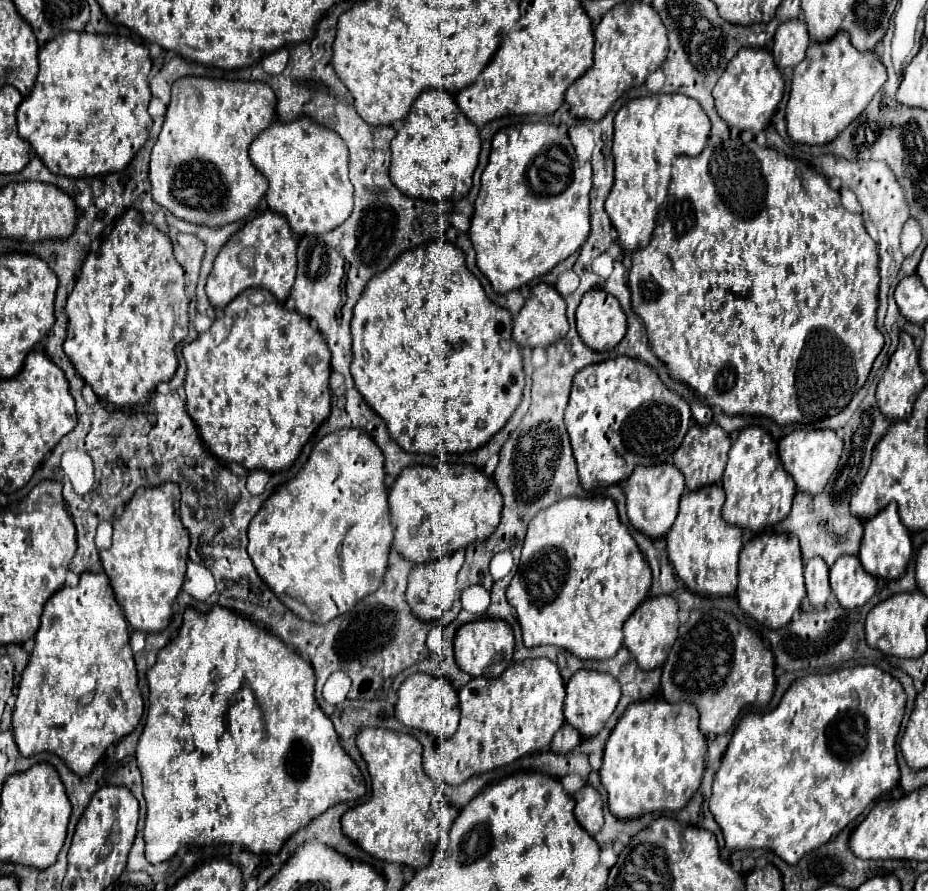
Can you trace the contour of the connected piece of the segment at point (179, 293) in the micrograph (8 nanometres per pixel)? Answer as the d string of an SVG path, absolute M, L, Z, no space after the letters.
M128 209L114 225L106 241L94 247L82 265L66 305L68 335L64 351L78 375L94 393L114 407L146 405L156 391L156 385L170 381L178 369L176 345L188 335L188 297L184 289L184 269L176 261L172 241L152 223L146 223L142 213Z

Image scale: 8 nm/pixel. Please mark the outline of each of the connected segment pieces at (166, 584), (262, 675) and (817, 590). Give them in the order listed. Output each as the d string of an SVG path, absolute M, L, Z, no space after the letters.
M164 483L160 487L148 487L148 489L140 487L134 493L132 501L126 505L122 517L112 521L114 525L112 547L100 551L100 561L104 565L104 573L110 579L116 601L124 609L124 615L132 625L132 629L142 633L158 633L168 627L172 617L172 605L184 583L190 539L188 539L188 529L182 525L178 515L178 499L180 499L180 489L174 483Z
M214 605L210 613L202 615L196 609L186 609L184 613L184 625L178 633L178 639L170 641L158 651L158 659L154 667L146 673L148 685L150 685L150 709L146 717L144 733L138 739L136 759L138 769L142 773L144 781L144 799L148 803L146 811L146 827L144 827L144 839L146 839L146 859L150 863L162 863L168 861L176 851L184 845L214 845L214 843L238 843L244 849L252 853L278 853L282 845L302 827L312 823L312 819L320 817L326 809L350 801L360 799L366 793L366 783L356 767L356 763L346 755L342 749L338 735L334 731L332 721L322 713L322 709L316 703L314 697L314 671L308 661L304 661L294 649L286 647L280 637L272 635L270 631L258 627L250 619L238 615L232 609Z
M814 557L814 561L808 561L804 567L804 579L810 605L824 607L832 595L828 583L828 565L820 557Z

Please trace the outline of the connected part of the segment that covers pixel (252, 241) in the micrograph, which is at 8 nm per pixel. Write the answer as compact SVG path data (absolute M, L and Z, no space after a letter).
M266 211L252 221L248 221L234 237L220 249L214 267L206 281L206 295L216 309L224 309L238 293L250 287L268 289L280 303L290 295L296 277L296 239L288 221L274 213Z

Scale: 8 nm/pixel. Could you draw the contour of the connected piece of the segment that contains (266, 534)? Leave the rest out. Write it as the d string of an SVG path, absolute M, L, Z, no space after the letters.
M340 429L318 441L304 469L266 499L262 509L252 517L248 527L248 555L260 579L300 619L328 623L382 585L394 537L384 477L382 451L374 445L374 439L362 433L362 429Z

